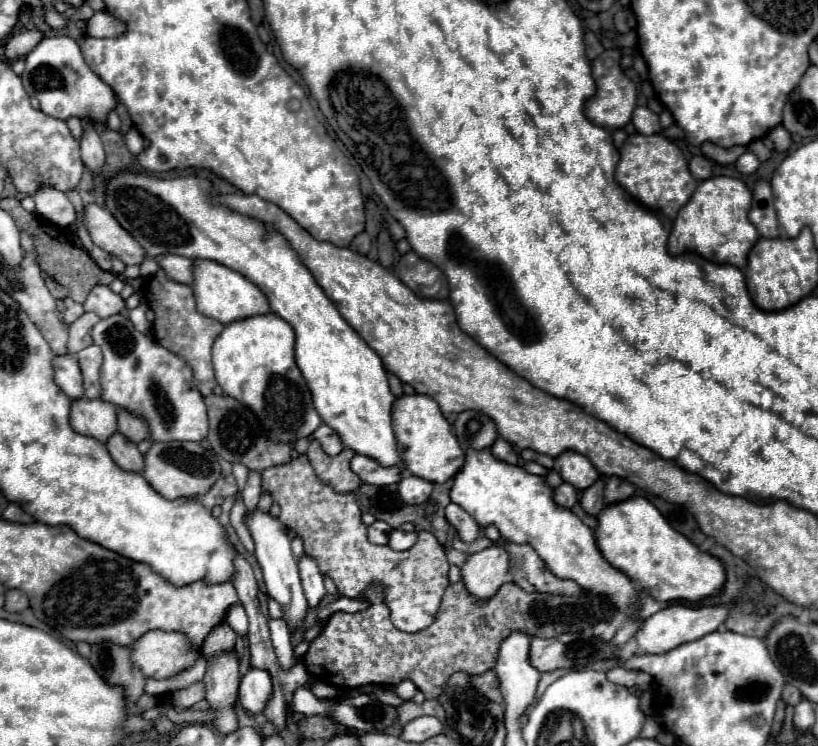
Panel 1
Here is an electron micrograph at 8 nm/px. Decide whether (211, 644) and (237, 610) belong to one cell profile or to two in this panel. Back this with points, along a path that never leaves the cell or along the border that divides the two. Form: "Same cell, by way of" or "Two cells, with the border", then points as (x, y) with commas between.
Two cells, with the border (224, 620), (226, 620), (230, 624), (230, 627), (232, 627), (232, 629), (237, 633), (237, 635)

